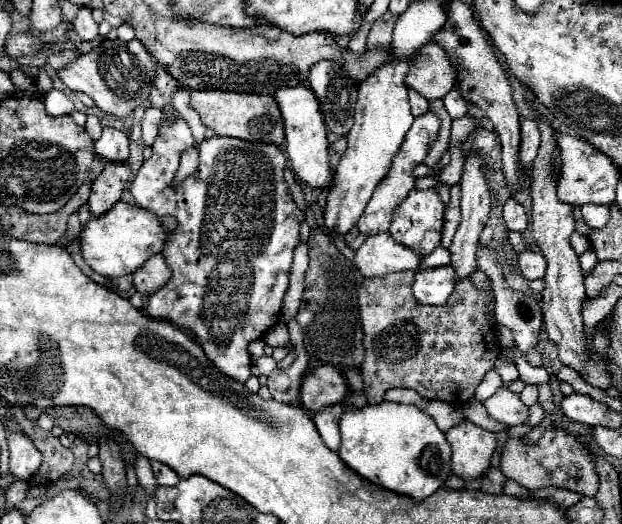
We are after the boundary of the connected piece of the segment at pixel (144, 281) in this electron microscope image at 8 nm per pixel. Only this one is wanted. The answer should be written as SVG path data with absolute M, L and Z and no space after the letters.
M162 255L150 257L150 261L144 265L144 269L136 271L134 275L134 287L138 293L150 297L158 289L162 289L172 277L172 271L168 269L168 263Z

